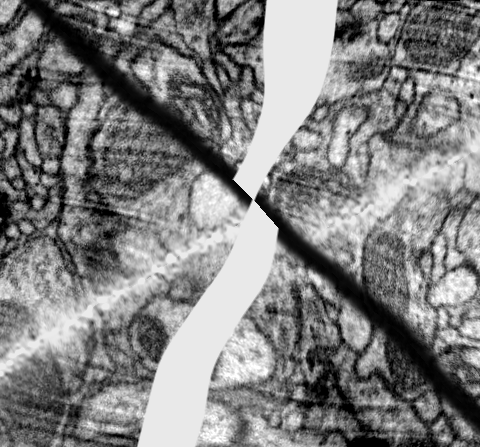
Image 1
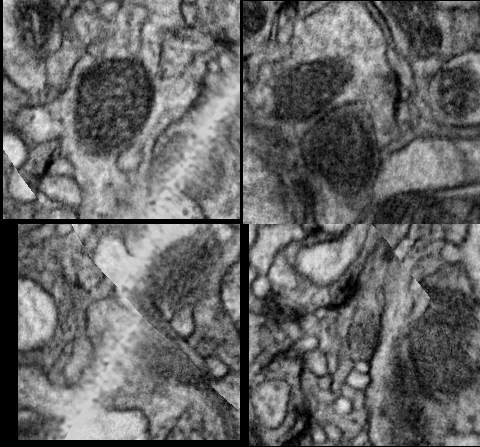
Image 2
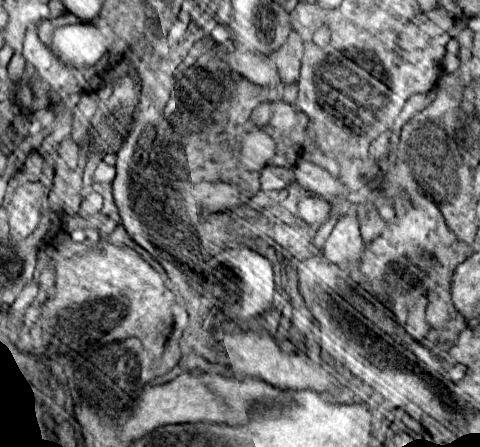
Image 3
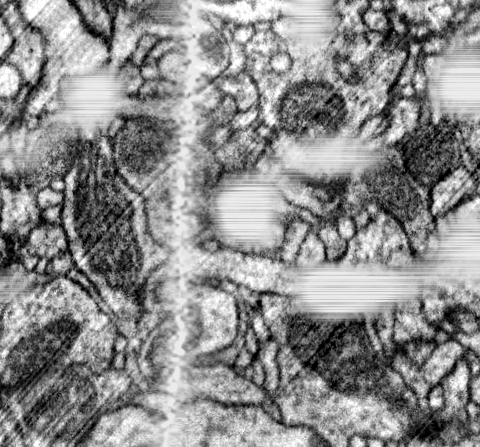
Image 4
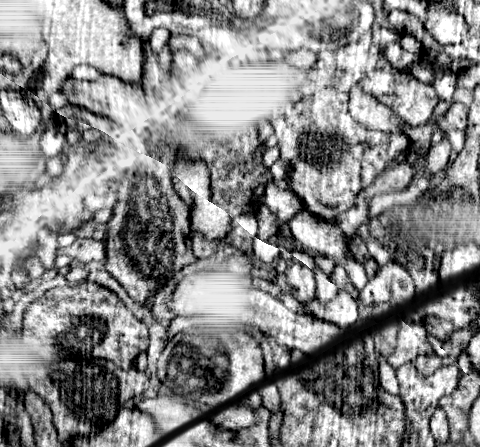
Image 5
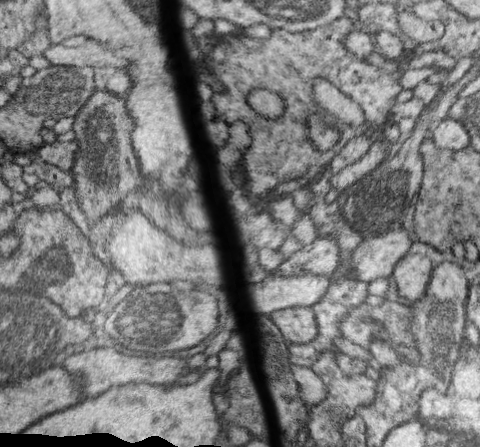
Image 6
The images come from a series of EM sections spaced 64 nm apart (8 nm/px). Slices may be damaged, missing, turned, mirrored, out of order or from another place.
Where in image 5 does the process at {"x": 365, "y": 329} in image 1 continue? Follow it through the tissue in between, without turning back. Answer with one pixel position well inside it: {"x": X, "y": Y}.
{"x": 342, "y": 313}

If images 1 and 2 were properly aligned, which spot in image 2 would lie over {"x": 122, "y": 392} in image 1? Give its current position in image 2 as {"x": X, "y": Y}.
{"x": 427, "y": 149}

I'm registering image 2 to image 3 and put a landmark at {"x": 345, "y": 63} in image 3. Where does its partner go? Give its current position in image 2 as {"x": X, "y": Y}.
{"x": 114, "y": 74}

